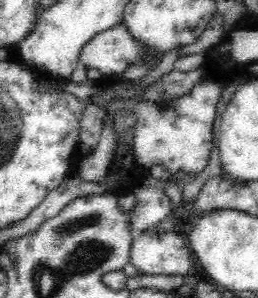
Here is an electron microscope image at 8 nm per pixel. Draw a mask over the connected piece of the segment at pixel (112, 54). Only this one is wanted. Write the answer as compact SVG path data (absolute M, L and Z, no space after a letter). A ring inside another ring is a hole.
M122 24L99 32L81 50L80 65L96 68L101 74L121 74L128 64L138 64L145 56L145 46L133 39Z

